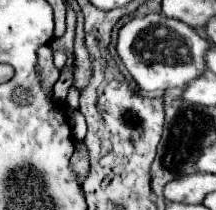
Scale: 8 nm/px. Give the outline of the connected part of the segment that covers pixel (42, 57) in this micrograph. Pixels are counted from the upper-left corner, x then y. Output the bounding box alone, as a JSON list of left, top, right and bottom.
[39,45,59,94]

